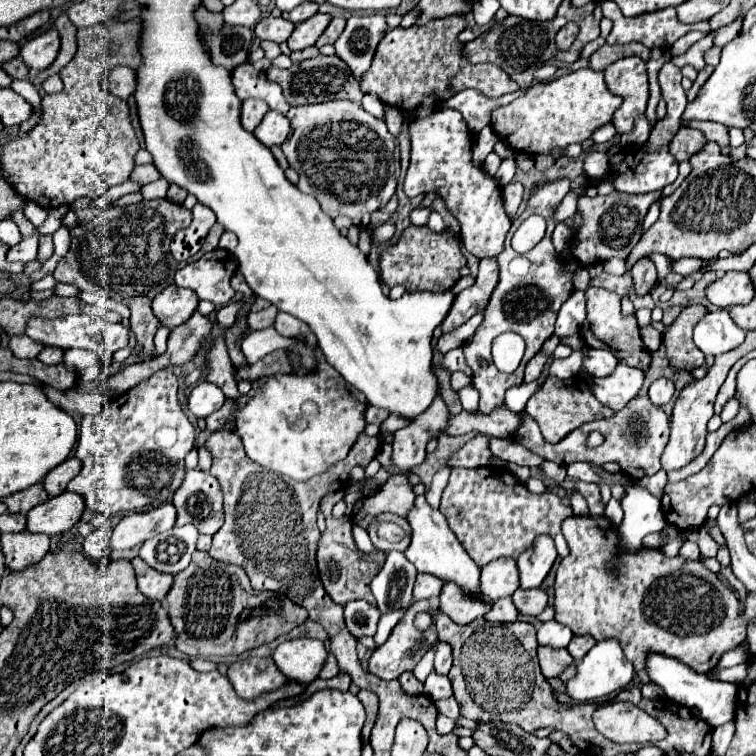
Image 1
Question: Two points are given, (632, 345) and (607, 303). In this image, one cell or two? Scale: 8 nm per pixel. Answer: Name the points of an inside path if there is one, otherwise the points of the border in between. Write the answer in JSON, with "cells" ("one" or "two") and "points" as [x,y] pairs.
{"cells":"one","points":[[617,324]]}

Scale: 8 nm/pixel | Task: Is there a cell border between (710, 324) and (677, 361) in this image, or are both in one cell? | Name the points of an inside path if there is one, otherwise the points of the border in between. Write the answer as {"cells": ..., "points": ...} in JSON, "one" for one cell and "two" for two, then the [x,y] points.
{"cells":"two","points":[[706,356],[695,345],[692,336],[692,330],[695,326],[695,323],[699,321],[700,318],[703,318],[704,314],[707,314],[708,312]]}

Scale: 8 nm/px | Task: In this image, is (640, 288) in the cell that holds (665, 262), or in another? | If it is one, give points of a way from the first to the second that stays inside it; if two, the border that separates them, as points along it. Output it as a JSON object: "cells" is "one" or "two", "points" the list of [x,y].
{"cells":"two","points":[[657,271],[659,280]]}

